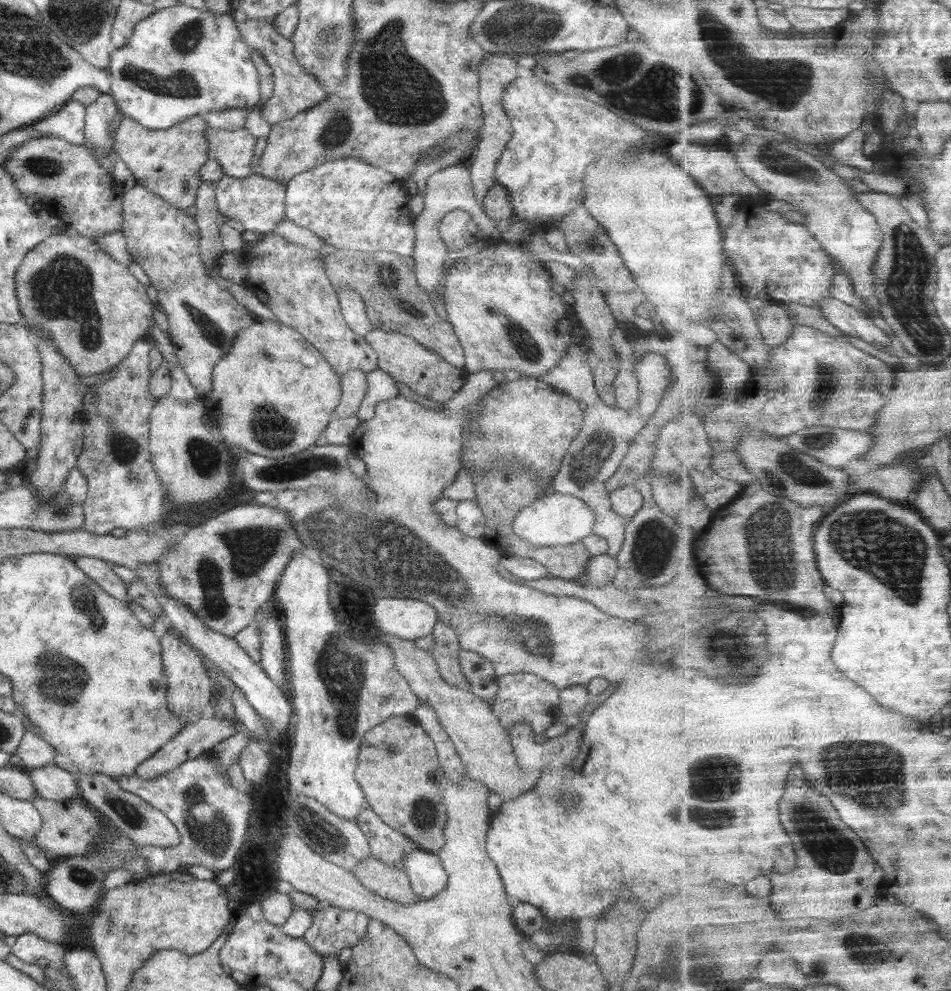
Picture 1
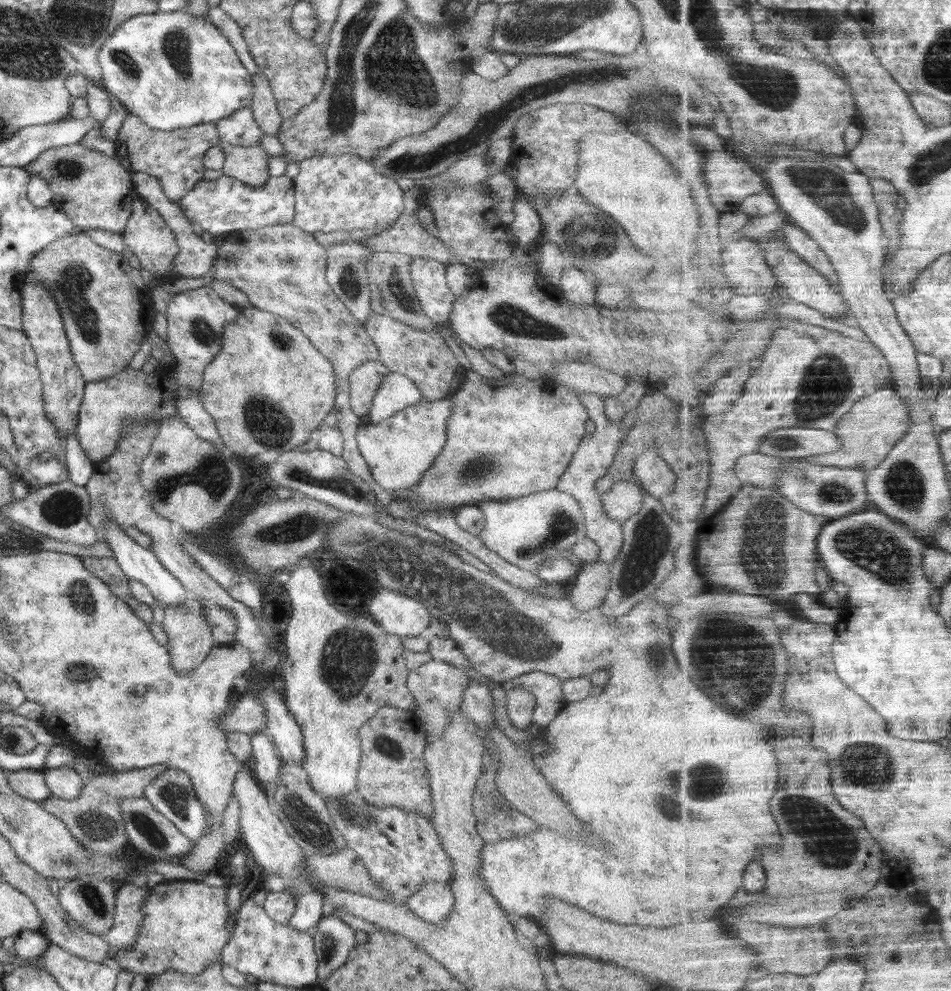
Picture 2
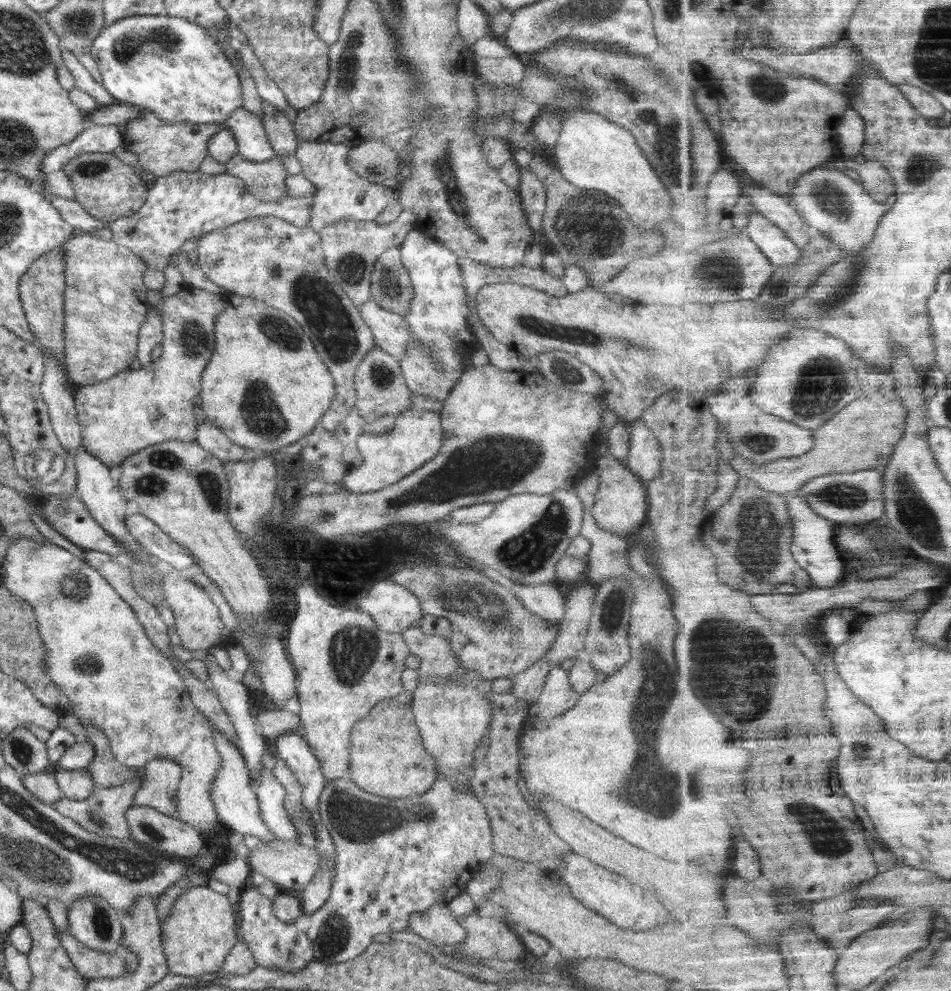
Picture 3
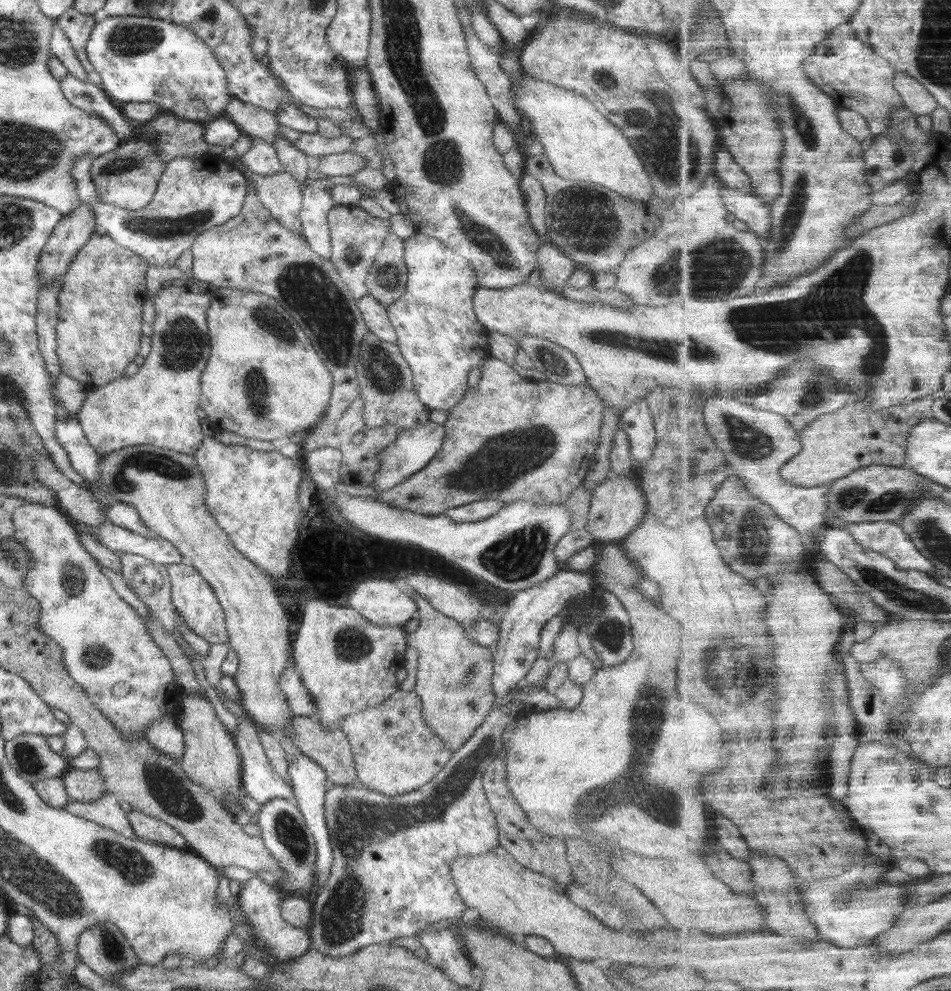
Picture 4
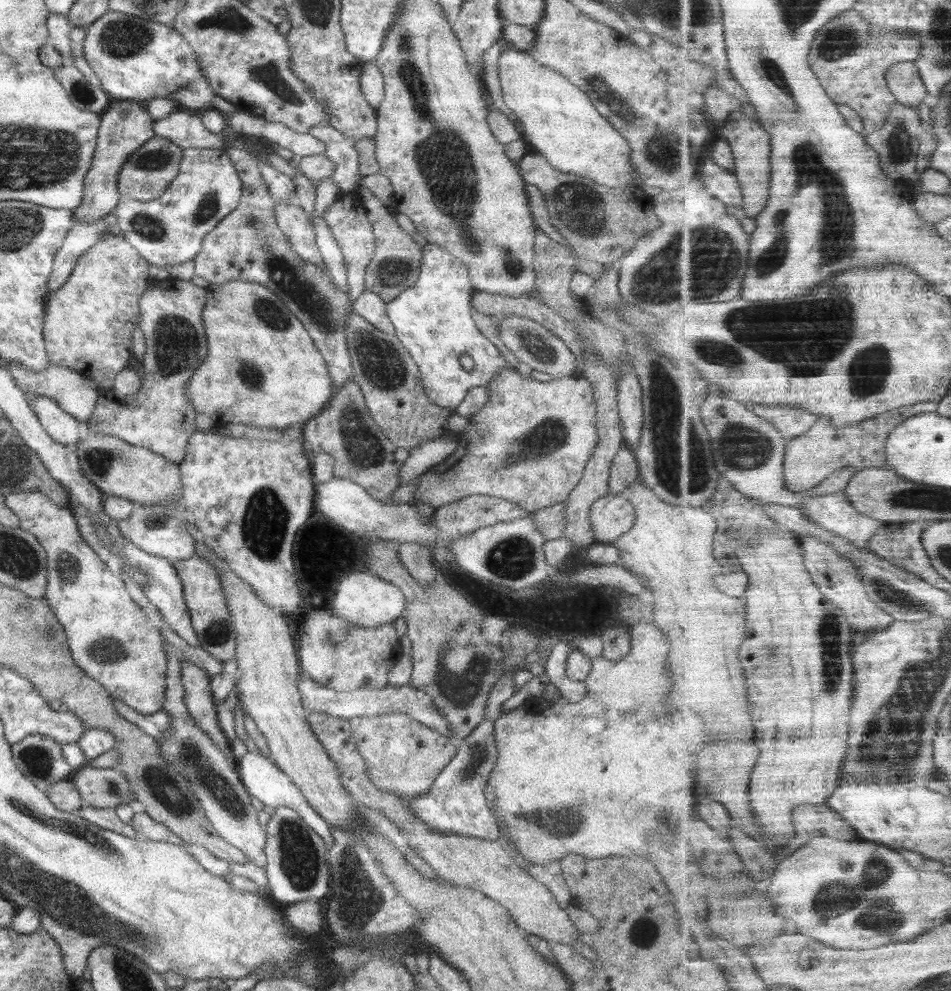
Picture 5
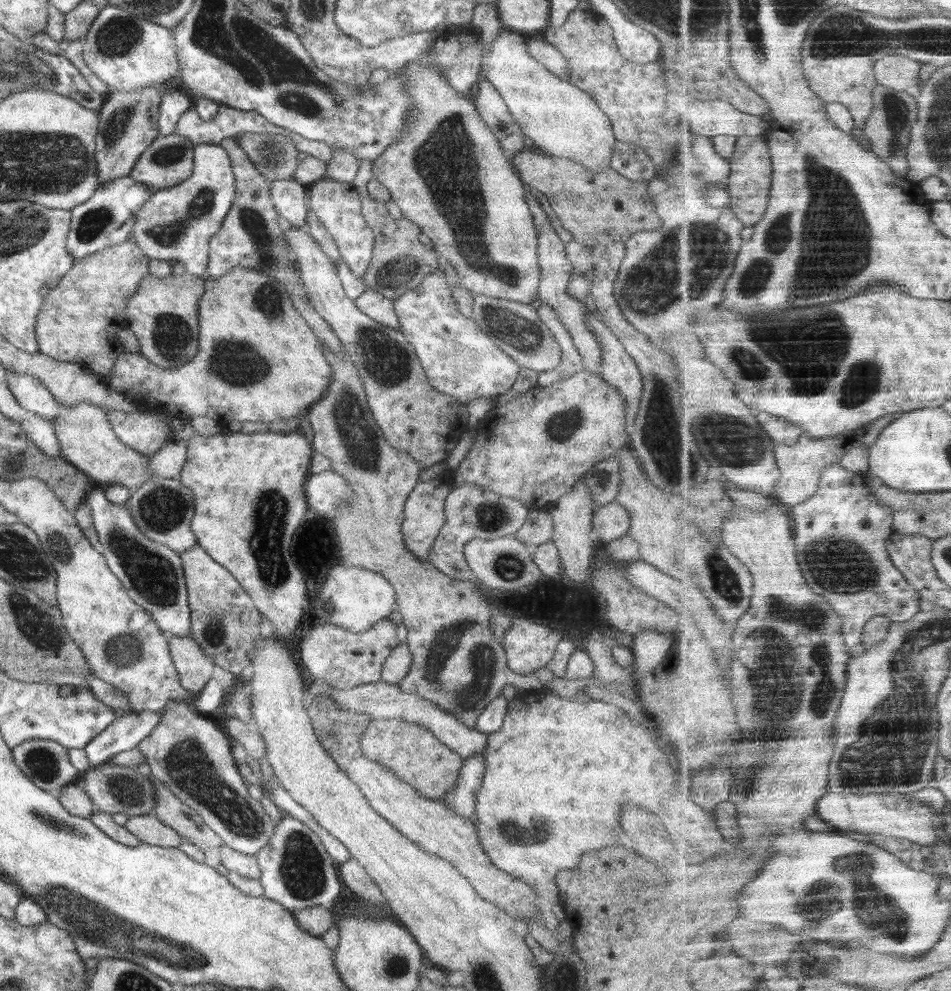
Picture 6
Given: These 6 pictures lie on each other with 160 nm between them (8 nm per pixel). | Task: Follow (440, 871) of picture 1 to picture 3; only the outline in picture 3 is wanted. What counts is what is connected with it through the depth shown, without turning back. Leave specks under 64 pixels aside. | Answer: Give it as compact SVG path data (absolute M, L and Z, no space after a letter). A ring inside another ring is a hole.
M434 905L424 912L411 914L408 928L449 952L454 952L455 946L466 938L466 930L454 918L448 905Z

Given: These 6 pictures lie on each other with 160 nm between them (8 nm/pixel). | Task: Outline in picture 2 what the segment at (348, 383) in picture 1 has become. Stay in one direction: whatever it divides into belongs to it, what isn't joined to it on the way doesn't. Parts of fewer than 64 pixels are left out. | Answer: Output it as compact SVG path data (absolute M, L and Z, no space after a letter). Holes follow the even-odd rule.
M380 360L364 362L350 374L350 405L354 414L365 417L384 378L392 374Z

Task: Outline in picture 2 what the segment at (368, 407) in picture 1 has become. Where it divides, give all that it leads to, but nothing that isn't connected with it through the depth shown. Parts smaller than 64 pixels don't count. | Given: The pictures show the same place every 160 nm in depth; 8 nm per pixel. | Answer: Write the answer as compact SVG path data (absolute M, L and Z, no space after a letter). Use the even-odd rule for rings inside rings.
M398 373L388 374L376 391L372 408L365 417L370 423L377 423L390 418L406 406L422 401L422 393L406 376Z

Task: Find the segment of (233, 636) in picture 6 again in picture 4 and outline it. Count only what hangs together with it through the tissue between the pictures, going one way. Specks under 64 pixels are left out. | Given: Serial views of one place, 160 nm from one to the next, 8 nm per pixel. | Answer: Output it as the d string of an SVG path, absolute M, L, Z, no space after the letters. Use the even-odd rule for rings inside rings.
M171 564L163 567L162 570L170 578L172 584L171 600L176 606L178 617L182 618L182 622L186 623L186 627L211 645L229 642L229 634L225 627L225 612L206 579L202 578L192 565Z

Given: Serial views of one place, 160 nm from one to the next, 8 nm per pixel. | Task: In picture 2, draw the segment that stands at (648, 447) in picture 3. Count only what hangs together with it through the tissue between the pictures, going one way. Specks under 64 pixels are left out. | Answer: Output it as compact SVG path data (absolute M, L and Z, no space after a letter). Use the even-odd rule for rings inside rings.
M649 446L635 460L634 474L641 488L657 499L670 494L676 483L674 471L654 446Z

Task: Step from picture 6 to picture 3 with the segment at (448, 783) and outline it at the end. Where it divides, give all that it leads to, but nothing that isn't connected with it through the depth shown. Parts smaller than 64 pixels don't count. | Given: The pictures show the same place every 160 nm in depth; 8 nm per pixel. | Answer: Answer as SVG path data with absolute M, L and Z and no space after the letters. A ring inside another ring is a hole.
M405 691L394 698L380 701L373 706L373 709L364 717L358 720L350 735L351 751L351 780L356 786L370 794L377 794L378 797L390 799L402 799L418 794L424 794L435 781L437 776L437 764L433 756L427 753L424 748L421 734L415 724L411 708L412 692Z

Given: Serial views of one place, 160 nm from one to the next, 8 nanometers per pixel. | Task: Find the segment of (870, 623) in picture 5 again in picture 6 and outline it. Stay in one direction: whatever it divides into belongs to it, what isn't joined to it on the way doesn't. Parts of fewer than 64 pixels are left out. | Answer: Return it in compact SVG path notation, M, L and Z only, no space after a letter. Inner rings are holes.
M841 463L829 466L824 472L821 489L812 497L793 509L797 555L809 585L818 594L852 594L852 600L828 600L844 619L846 642L850 648L863 642L866 627L873 618L889 616L894 623L913 621L927 605L922 593L906 578L890 556L889 539L894 535L894 510L881 504L879 498L864 484L858 484L858 472L852 472Z

